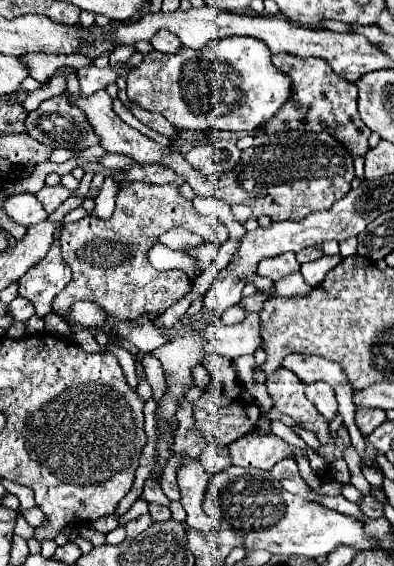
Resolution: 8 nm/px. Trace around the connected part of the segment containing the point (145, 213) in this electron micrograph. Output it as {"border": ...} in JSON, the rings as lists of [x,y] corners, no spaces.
{"border":[[[130,185],[118,193],[112,219],[104,221],[88,217],[62,225],[60,251],[66,255],[66,263],[72,269],[72,281],[56,295],[52,309],[60,315],[60,309],[68,309],[72,301],[96,301],[108,309],[108,325],[118,319],[136,319],[144,311],[164,313],[192,287],[186,273],[178,269],[156,271],[146,259],[146,253],[156,243],[156,237],[172,227],[182,227],[204,239],[210,239],[212,243],[228,241],[228,229],[224,221],[212,215],[198,215],[192,207],[192,201],[184,199],[176,185]]]}

